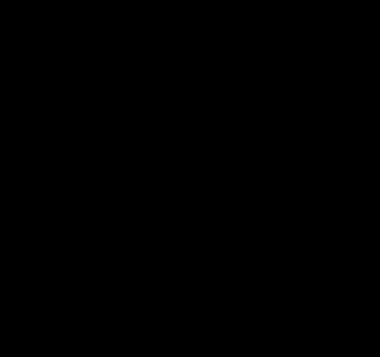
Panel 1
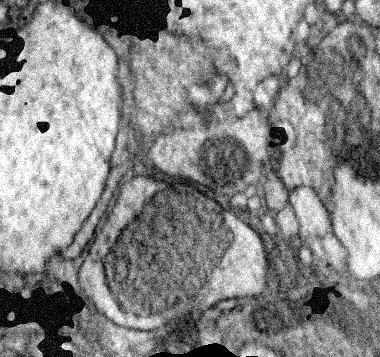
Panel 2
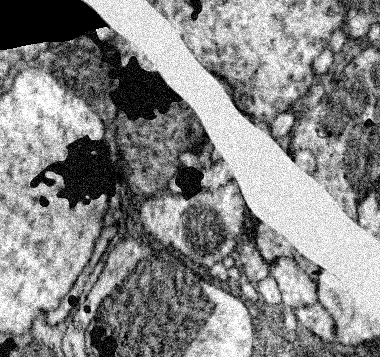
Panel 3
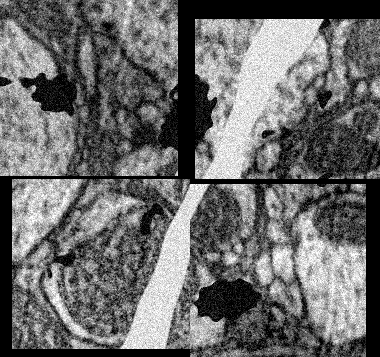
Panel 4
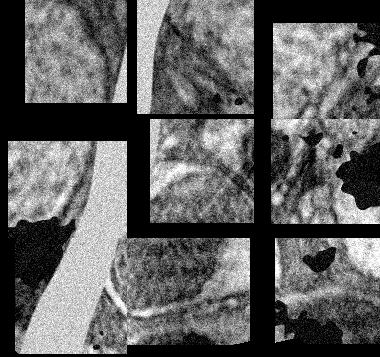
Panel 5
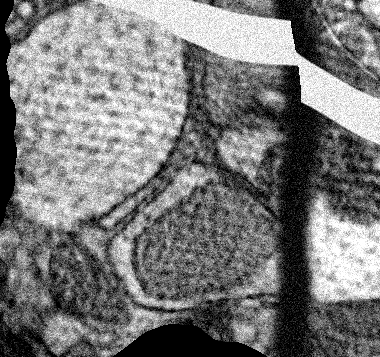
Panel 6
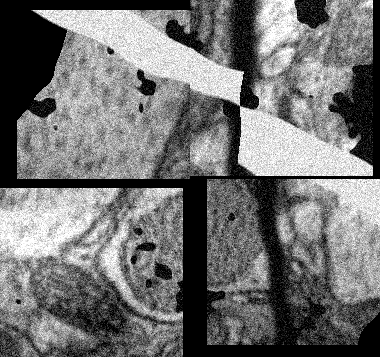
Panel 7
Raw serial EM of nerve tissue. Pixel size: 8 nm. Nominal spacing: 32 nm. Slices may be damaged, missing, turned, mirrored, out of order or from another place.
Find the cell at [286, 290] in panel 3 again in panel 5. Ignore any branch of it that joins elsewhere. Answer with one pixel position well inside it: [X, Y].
[323, 201]

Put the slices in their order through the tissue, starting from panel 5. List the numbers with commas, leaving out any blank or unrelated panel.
5, 4, 7, 6, 2, 3

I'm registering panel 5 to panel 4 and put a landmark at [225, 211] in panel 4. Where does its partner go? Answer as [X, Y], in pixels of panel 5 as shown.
[275, 153]

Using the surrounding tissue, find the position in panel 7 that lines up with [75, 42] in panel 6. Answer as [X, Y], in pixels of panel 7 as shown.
[81, 50]

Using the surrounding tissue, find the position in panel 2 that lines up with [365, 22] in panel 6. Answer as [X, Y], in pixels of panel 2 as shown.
[364, 22]

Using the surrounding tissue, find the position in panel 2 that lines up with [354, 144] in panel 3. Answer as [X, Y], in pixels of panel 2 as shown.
[332, 115]

